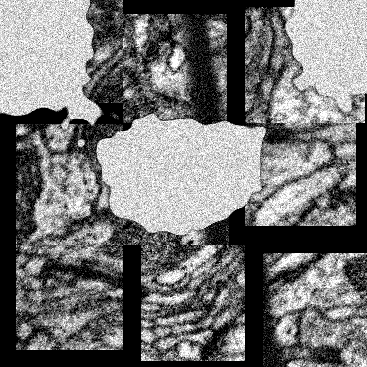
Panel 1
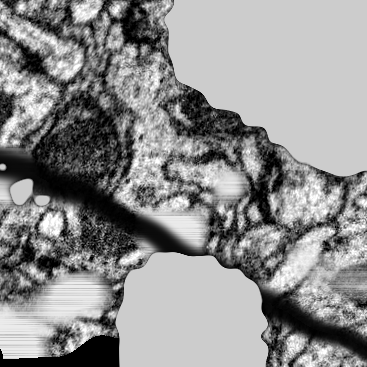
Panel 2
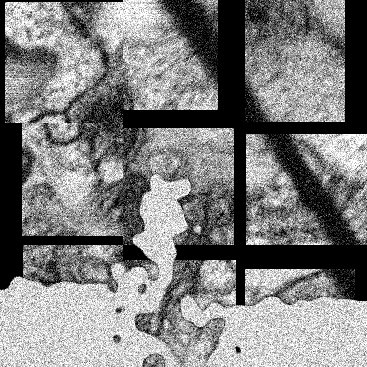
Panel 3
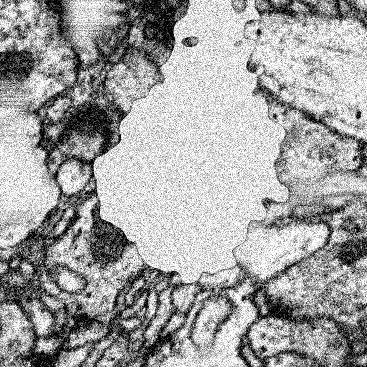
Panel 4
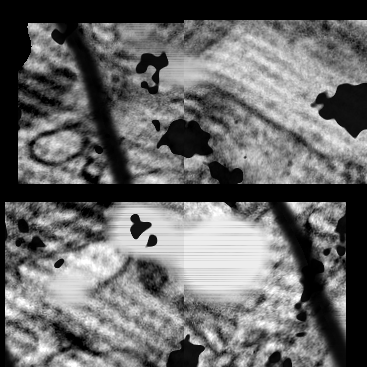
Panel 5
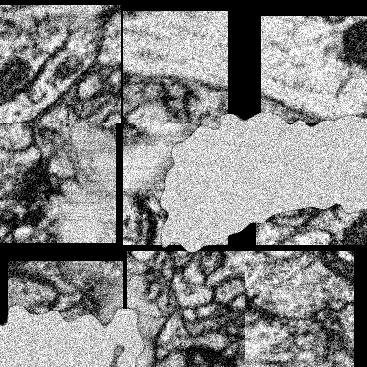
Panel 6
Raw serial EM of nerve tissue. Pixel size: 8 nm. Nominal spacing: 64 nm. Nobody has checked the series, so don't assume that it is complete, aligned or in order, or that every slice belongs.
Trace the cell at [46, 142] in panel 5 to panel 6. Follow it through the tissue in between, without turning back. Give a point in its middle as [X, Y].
[16, 135]

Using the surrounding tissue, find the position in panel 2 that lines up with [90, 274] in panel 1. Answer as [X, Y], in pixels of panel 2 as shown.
[59, 272]

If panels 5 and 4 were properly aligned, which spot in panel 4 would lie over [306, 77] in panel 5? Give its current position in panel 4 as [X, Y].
[317, 52]

